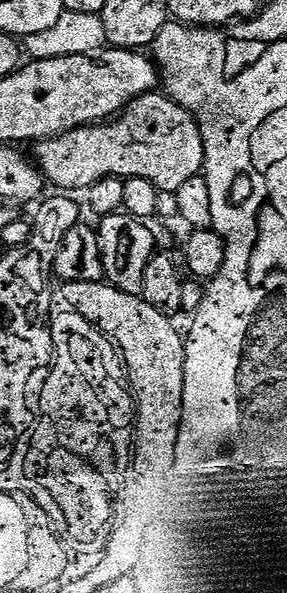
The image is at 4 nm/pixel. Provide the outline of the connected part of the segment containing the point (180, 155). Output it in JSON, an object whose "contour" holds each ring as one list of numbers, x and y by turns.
{"contour":[[158,90,147,92,145,96,138,96,131,104,126,105,121,115,109,122,74,128,62,136,52,136,49,140,37,141,33,148,33,163,39,173,45,179,47,176,58,190,74,190,70,188,88,190,94,184,107,180,109,176,116,176,142,178,152,182,152,186,156,186,159,193,173,194,180,190,180,186,184,186,184,182,188,182,188,178,199,175,206,162,204,142,194,115,184,106,171,100,169,95]]}

